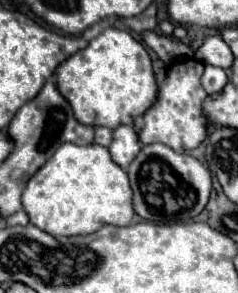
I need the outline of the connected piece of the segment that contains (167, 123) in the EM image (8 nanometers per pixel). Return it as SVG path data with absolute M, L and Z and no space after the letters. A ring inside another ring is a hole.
M189 58L175 62L163 84L157 88L157 100L155 104L143 114L143 128L139 130L139 140L143 144L155 144L161 142L165 146L171 146L175 152L185 152L197 148L205 136L207 136L207 118L203 114L203 100L207 98L207 92L201 86L205 64Z

